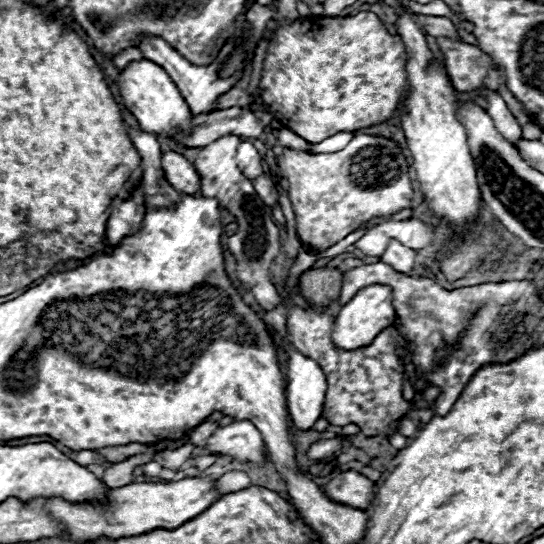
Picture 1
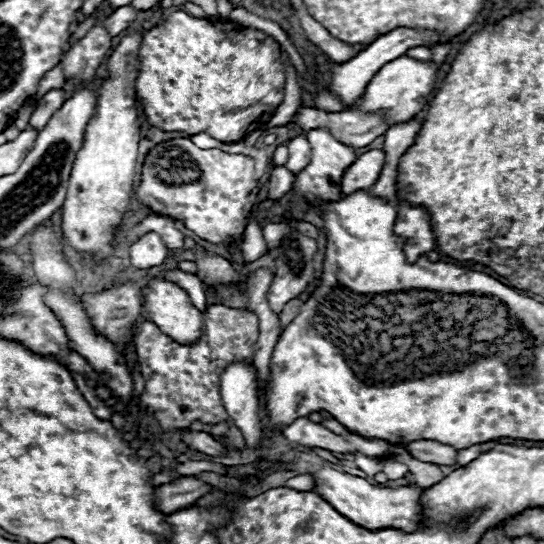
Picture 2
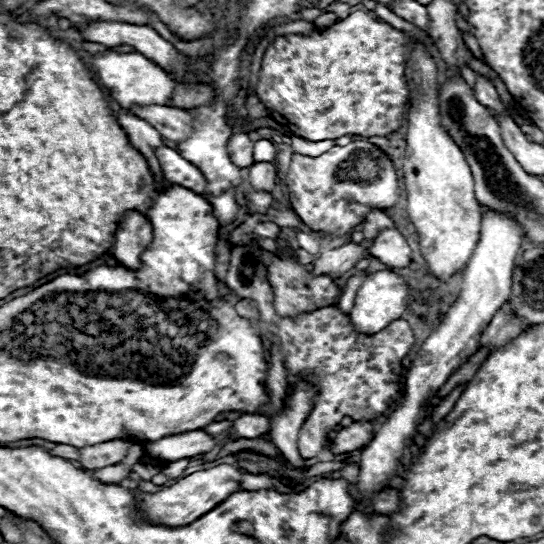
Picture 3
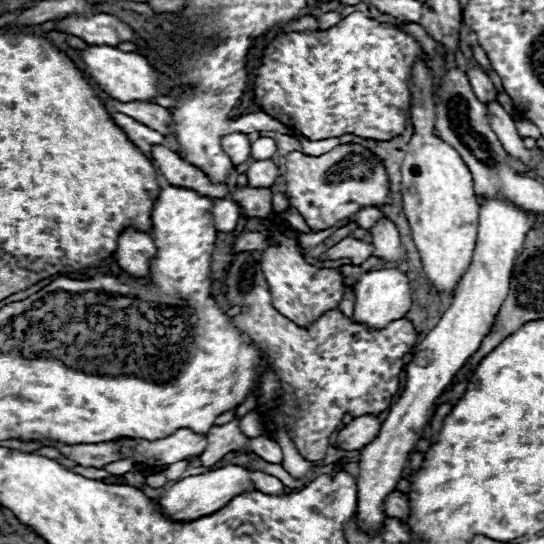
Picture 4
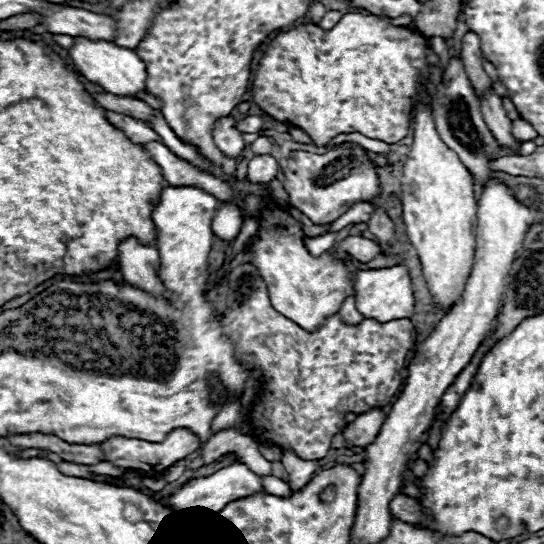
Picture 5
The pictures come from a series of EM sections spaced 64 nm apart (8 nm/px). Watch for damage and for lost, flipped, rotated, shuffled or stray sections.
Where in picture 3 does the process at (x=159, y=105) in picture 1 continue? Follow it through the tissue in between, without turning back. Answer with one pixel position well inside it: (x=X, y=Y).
(x=131, y=79)

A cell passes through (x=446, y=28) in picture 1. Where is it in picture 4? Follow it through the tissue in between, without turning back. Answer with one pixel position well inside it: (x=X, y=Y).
(x=406, y=9)

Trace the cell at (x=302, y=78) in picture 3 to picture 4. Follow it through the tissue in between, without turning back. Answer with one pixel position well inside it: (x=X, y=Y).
(x=355, y=79)

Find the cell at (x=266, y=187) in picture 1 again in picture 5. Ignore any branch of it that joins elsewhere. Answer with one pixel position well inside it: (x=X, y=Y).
(x=262, y=169)

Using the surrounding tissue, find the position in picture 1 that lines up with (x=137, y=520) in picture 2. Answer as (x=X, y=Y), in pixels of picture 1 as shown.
(x=406, y=520)

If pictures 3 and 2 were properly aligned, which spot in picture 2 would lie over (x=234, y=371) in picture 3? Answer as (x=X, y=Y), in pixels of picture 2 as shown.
(x=309, y=371)

